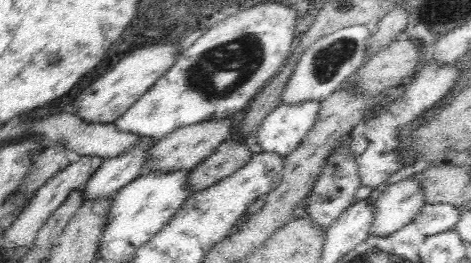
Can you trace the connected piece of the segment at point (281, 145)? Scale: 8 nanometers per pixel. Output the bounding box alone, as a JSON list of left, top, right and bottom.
[255,101,320,158]

